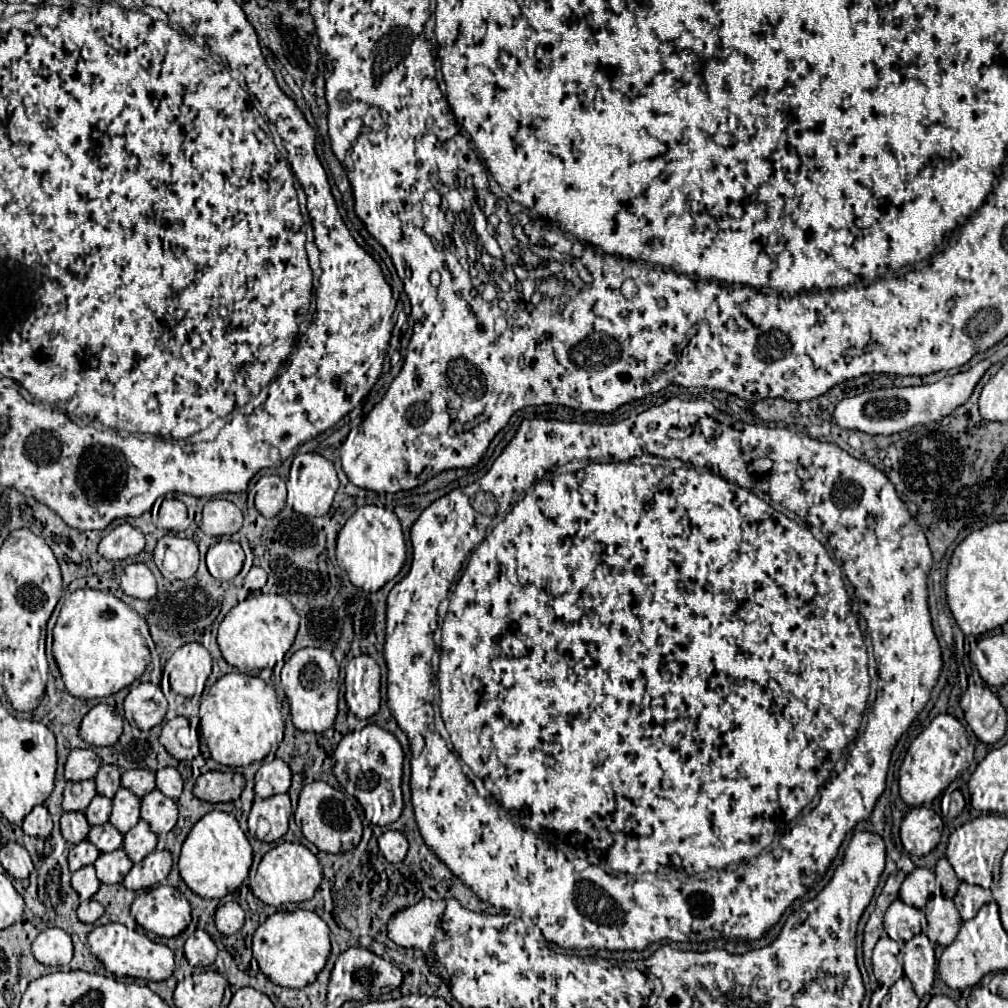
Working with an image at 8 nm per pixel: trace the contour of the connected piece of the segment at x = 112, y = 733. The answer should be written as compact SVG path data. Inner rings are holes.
M93 706L79 726L79 736L91 746L111 746L123 732L123 718L109 706Z

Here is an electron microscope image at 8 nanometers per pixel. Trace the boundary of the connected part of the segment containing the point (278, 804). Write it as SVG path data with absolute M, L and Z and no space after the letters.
M275 794L271 798L255 798L253 808L249 812L249 834L255 836L255 826L259 818L265 818L271 824L265 842L275 842L287 832L287 824L291 818L291 802L289 794Z

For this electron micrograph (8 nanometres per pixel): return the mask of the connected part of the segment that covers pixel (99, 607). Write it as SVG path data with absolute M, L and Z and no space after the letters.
M75 590L63 604L53 628L53 656L69 694L103 698L133 684L147 668L151 654L141 634L147 622L125 602L101 590Z

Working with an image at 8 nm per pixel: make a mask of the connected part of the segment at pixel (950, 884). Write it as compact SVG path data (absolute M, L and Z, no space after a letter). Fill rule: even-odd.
M941 858L941 860L937 862L937 866L935 866L935 876L937 876L937 882L941 884L943 896L945 896L945 898L953 898L961 882L959 882L953 866L951 866L945 858Z

